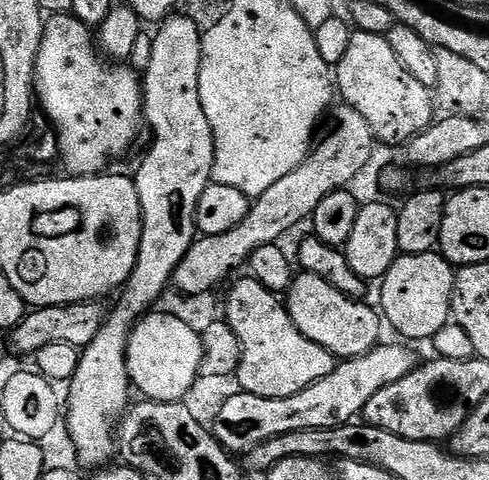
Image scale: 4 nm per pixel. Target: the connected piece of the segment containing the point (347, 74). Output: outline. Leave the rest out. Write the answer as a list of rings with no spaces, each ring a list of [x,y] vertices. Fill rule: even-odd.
[[[359,31],[351,35],[348,50],[336,67],[336,92],[342,95],[341,103],[356,110],[356,114],[368,122],[379,145],[405,145],[436,119],[436,101],[431,89],[416,82],[416,78],[400,66],[400,58],[396,58],[385,36]]]

